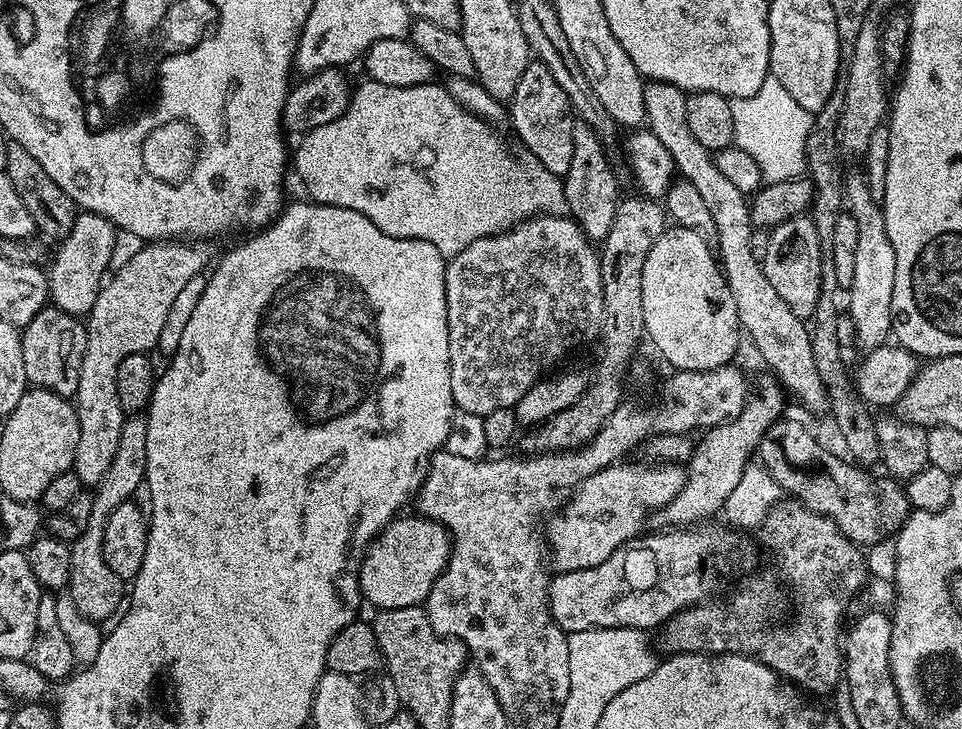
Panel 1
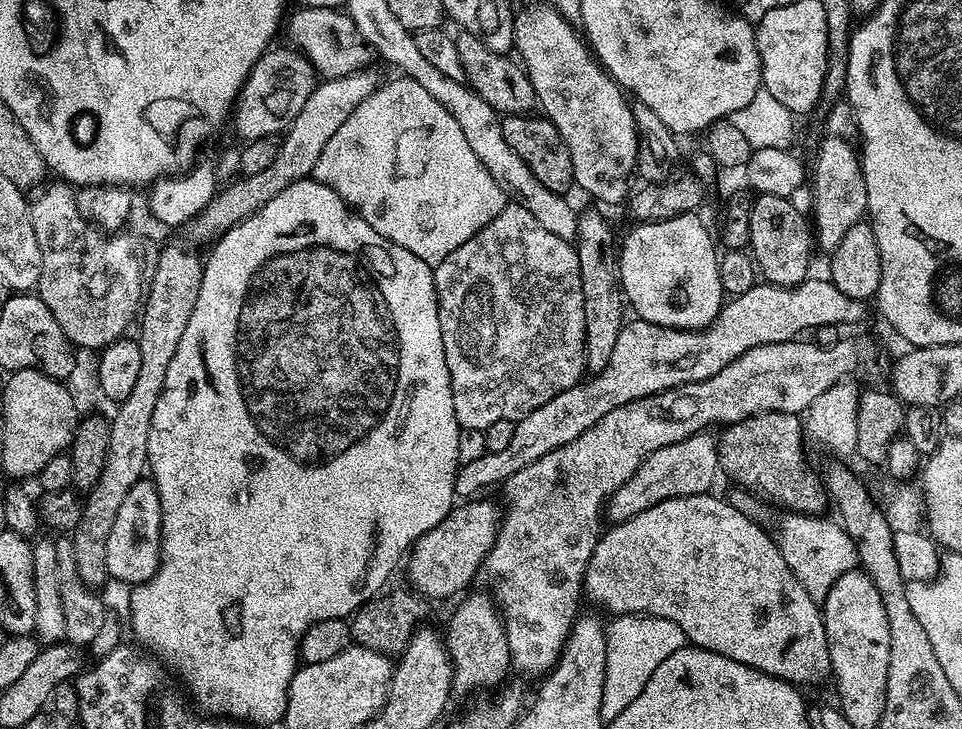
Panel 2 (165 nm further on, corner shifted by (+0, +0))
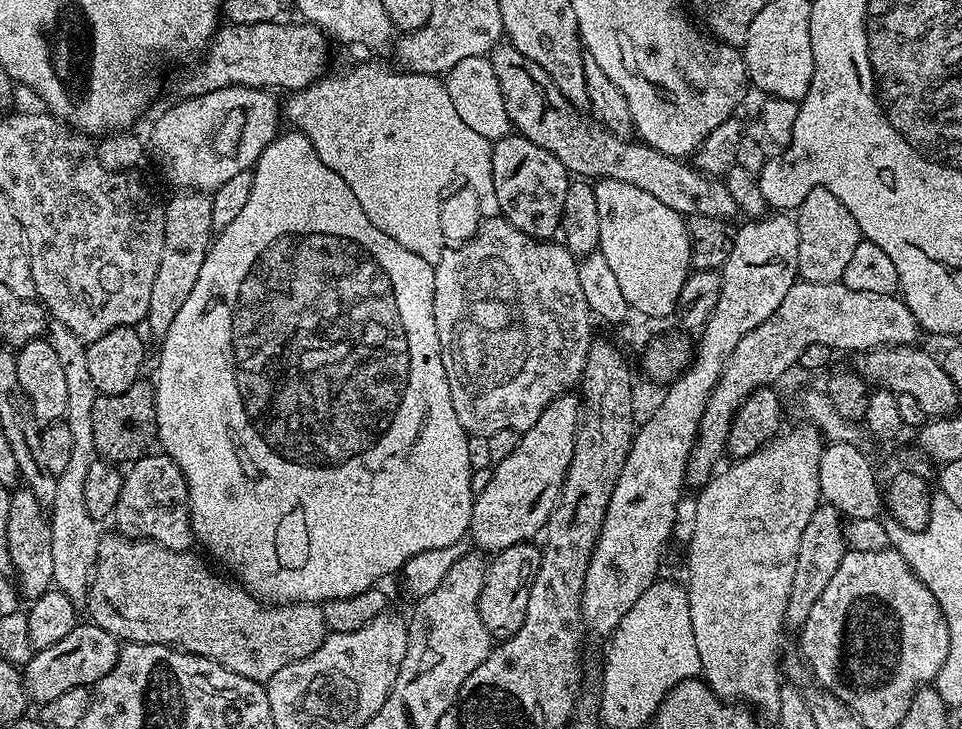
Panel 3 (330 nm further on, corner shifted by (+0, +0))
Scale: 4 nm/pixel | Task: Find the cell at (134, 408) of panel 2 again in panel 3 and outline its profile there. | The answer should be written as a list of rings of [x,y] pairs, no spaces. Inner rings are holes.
[[[180,190],[175,195],[169,204],[163,205],[162,262],[158,262],[158,275],[155,276],[154,287],[150,290],[150,306],[146,317],[146,325],[148,324],[156,338],[163,338],[166,330],[170,330],[178,310],[182,310],[186,298],[190,298],[190,290],[194,290],[194,282],[198,282],[202,262],[206,262],[206,254],[214,239],[211,195],[195,190]]]

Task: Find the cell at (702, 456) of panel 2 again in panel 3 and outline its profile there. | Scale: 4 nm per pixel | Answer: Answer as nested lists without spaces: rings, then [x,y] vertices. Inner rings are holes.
[[[800,280],[782,298],[778,310],[762,322],[762,326],[754,326],[738,346],[734,346],[734,354],[728,356],[726,366],[722,370],[722,378],[714,386],[710,394],[710,402],[700,419],[700,430],[695,444],[692,446],[692,452],[688,455],[688,469],[686,480],[693,489],[699,490],[712,479],[717,471],[716,463],[726,452],[728,435],[732,420],[736,416],[736,411],[742,406],[742,402],[754,391],[755,388],[767,388],[775,385],[779,376],[784,376],[793,367],[794,369],[800,363],[800,355],[803,350],[814,343],[821,343],[840,352],[852,352],[859,354],[868,352],[872,348],[902,348],[912,346],[917,343],[916,340],[922,336],[920,323],[910,314],[910,310],[905,306],[903,299],[899,295],[890,294],[870,294],[863,290],[850,290],[843,282],[838,284],[815,284],[809,280]]]

